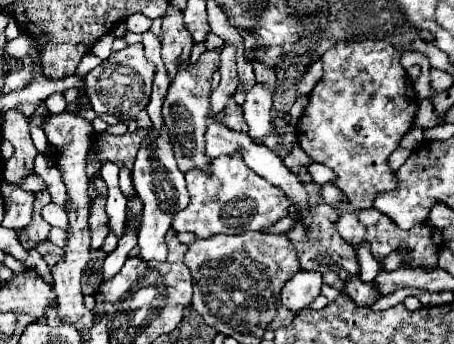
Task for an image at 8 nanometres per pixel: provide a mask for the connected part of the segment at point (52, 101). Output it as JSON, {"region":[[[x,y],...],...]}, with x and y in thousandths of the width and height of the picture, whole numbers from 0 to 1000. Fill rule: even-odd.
{"region":[[[126,267],[106,282],[99,299],[110,328],[132,331],[143,323],[148,299],[139,279],[139,267]]]}

